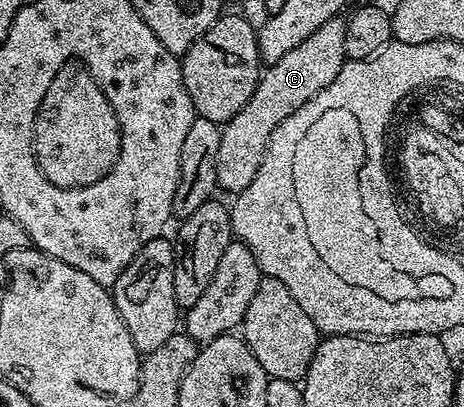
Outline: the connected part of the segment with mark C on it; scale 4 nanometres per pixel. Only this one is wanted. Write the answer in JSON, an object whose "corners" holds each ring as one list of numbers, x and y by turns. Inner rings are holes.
{"corners":[[339,16,328,20,328,24,320,24,304,44,296,44,292,52,287,52,281,60,269,63,263,69,262,76,256,84,256,92,236,116,232,116,222,126,220,152,216,152,216,176,218,186,226,189,230,196,237,196,248,184,252,184,260,164,264,160,264,152,268,148,268,140,272,140,272,132,292,112,299,110,312,96,324,92,328,84,340,76,340,68,347,62,344,36,346,35,346,18]]}

